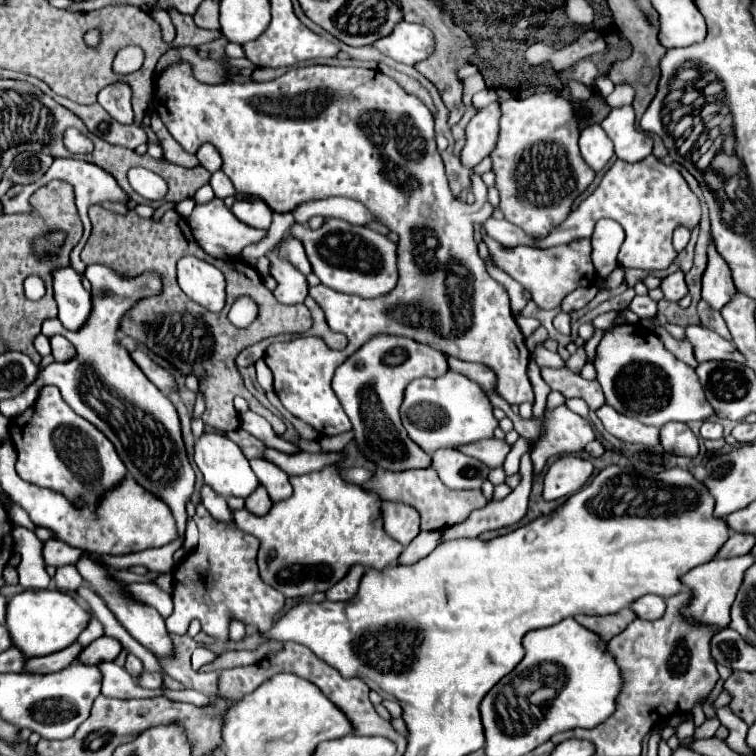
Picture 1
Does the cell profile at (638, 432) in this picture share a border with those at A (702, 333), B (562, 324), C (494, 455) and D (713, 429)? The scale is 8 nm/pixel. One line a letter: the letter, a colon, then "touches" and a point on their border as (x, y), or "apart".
A: apart
B: apart
C: apart
D: apart

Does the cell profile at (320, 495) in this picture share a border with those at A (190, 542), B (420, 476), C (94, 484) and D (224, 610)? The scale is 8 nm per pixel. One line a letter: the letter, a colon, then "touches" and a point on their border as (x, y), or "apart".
A: apart
B: touches (370, 491)
C: apart
D: touches (256, 559)

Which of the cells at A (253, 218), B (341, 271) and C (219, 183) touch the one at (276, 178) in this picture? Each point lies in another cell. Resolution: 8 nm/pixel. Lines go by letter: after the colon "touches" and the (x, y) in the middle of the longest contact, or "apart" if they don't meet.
A: touches (264, 202)
B: touches (369, 297)
C: touches (230, 180)

